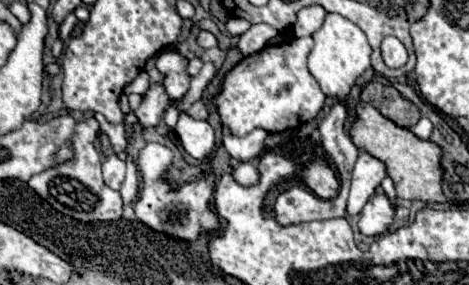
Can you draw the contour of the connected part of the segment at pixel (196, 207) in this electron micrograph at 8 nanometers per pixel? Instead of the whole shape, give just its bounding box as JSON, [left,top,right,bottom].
[136,143,218,241]

